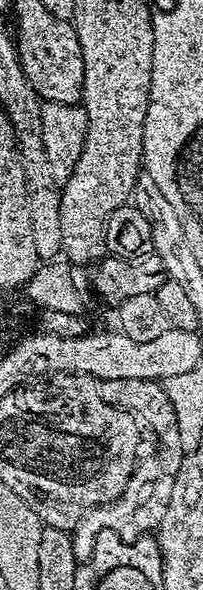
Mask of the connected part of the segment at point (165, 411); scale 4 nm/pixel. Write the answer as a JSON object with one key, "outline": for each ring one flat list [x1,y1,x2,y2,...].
{"outline":[[108,379,98,382,98,390,104,403,123,409,124,412,140,415,145,428,150,428,154,432,155,439,162,444,162,450,151,461,142,459,137,462,134,474,128,479,120,499,116,499,110,505,102,505,99,509,89,510,78,520,78,525,70,533,70,538,72,551,79,563,92,555,92,547,96,547,96,535,100,535,100,531,111,529,119,533,123,539,137,539,143,535,153,534,157,530,158,525,163,522,165,512,168,511,174,476,179,473,184,456,180,447,176,413,172,403,169,402,165,388,159,382,144,379]]}

